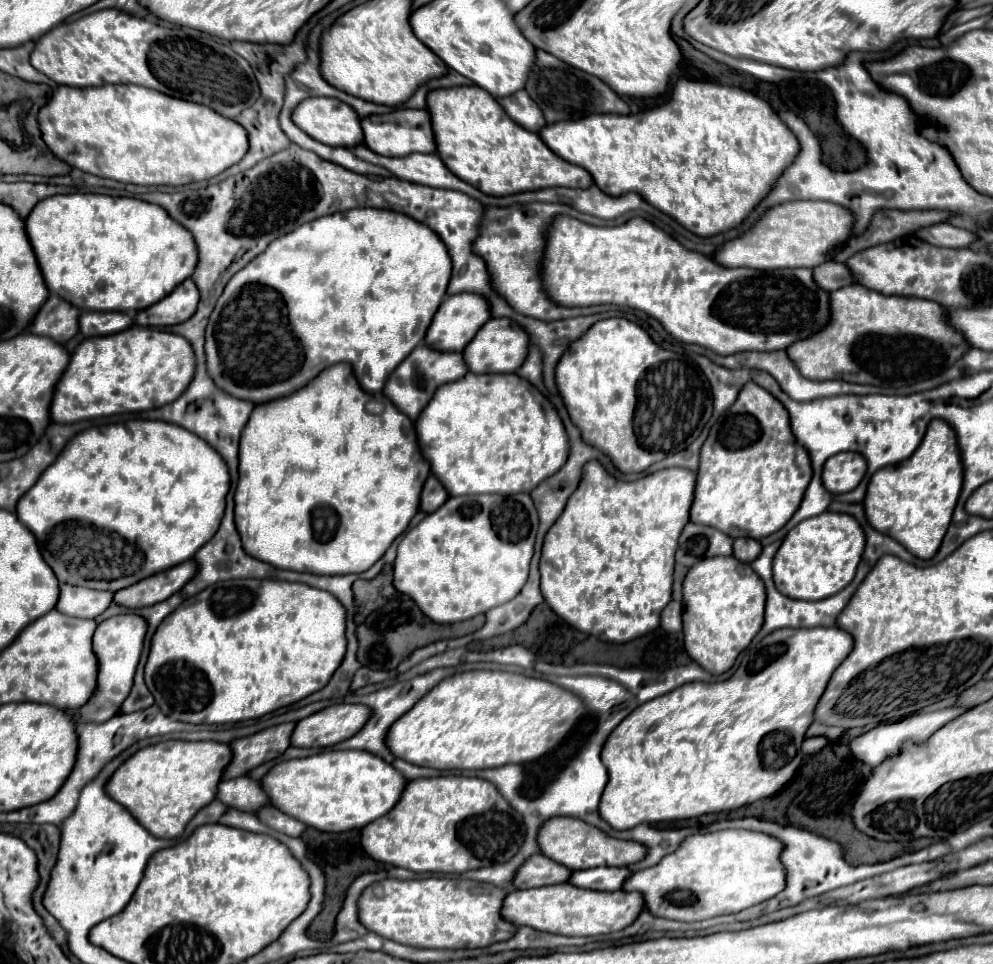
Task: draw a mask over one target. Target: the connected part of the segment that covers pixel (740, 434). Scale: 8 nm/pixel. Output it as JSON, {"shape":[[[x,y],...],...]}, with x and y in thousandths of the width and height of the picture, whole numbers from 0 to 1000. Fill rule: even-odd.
{"shape":[[[753,396],[747,402],[743,415],[715,444],[713,456],[707,463],[695,539],[699,544],[709,544],[727,550],[737,558],[753,556],[765,560],[769,556],[783,552],[798,537],[798,533],[804,529],[808,521],[808,515],[816,498],[818,498],[816,471],[800,454],[796,446],[794,425],[773,405],[769,405],[761,396]]]}

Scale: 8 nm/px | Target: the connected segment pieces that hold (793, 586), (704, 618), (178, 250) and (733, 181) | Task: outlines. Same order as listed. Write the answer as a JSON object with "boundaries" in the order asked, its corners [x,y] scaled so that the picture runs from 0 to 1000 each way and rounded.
{"boundaries":[[[[830,531],[828,535],[808,539],[794,552],[779,579],[781,610],[785,610],[794,620],[804,622],[828,622],[840,618],[858,604],[870,564],[870,550],[856,533]]],[[[721,577],[695,589],[689,602],[689,670],[713,697],[733,697],[743,678],[769,647],[771,610],[767,600],[739,577]]],[[[105,201],[52,203],[52,207],[36,212],[36,220],[26,226],[26,241],[48,301],[56,307],[64,307],[64,311],[82,323],[141,324],[169,307],[183,290],[191,288],[199,272],[193,241],[173,228],[163,214],[139,205],[115,205]]],[[[691,81],[679,87],[677,102],[669,109],[640,118],[596,118],[586,124],[560,127],[546,133],[544,141],[564,164],[592,176],[606,199],[614,203],[642,199],[659,216],[709,247],[745,234],[806,158],[804,143],[771,104],[747,91]]]]}

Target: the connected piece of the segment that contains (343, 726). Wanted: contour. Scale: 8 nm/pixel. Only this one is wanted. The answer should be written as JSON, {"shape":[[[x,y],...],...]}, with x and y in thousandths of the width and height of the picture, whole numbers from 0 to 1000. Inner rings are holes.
{"shape":[[[367,730],[330,732],[298,751],[294,774],[328,776],[359,763],[373,747],[373,734]]]}

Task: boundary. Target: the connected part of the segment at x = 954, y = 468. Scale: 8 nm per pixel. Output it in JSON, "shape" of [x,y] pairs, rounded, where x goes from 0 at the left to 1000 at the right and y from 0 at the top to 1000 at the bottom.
{"shape":[[[939,436],[924,467],[906,481],[886,485],[874,502],[870,529],[874,541],[912,566],[924,579],[939,579],[957,546],[961,525],[969,508],[969,475],[963,448],[951,436]]]}

